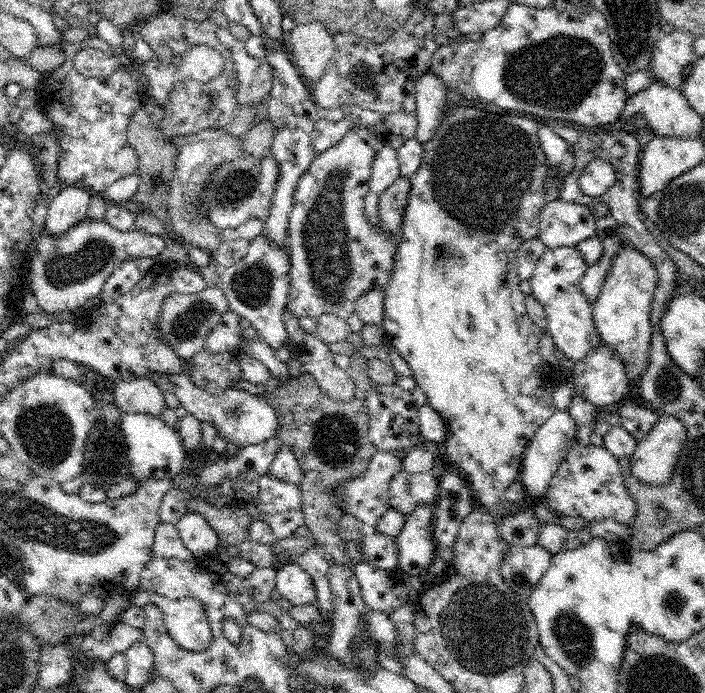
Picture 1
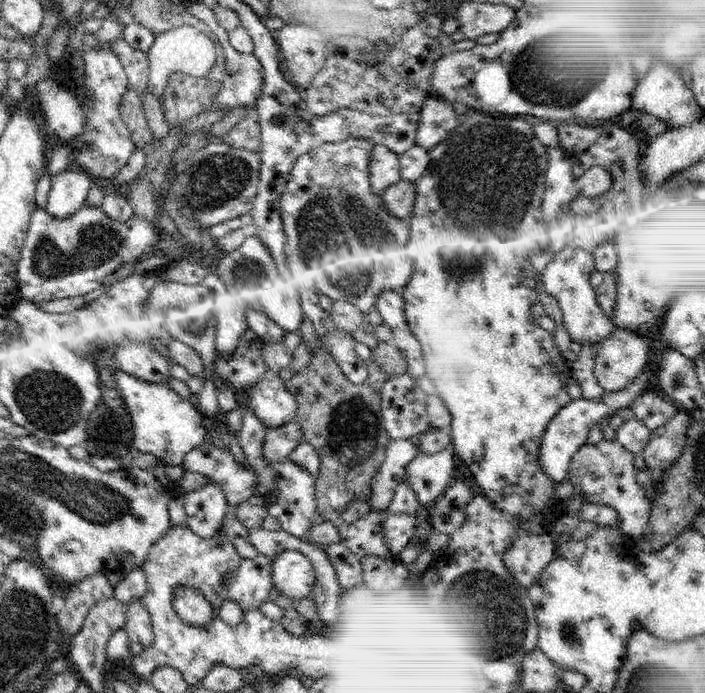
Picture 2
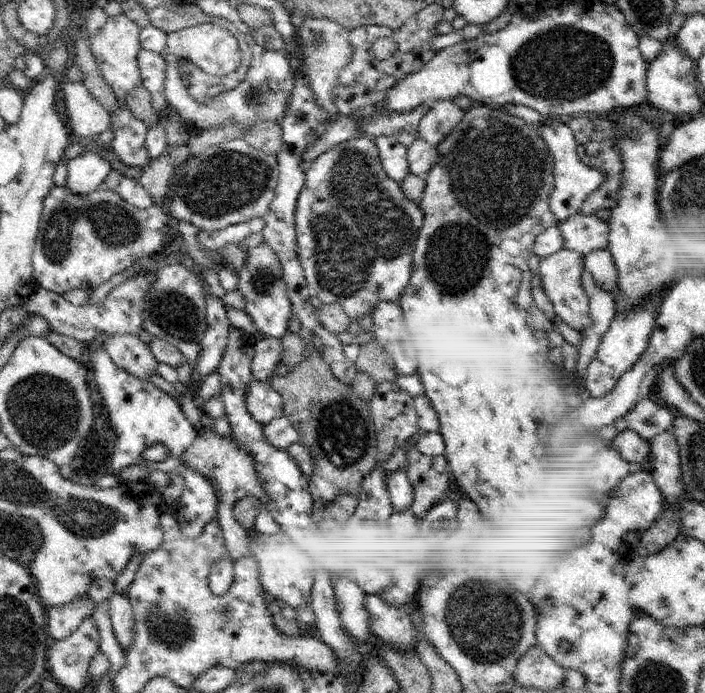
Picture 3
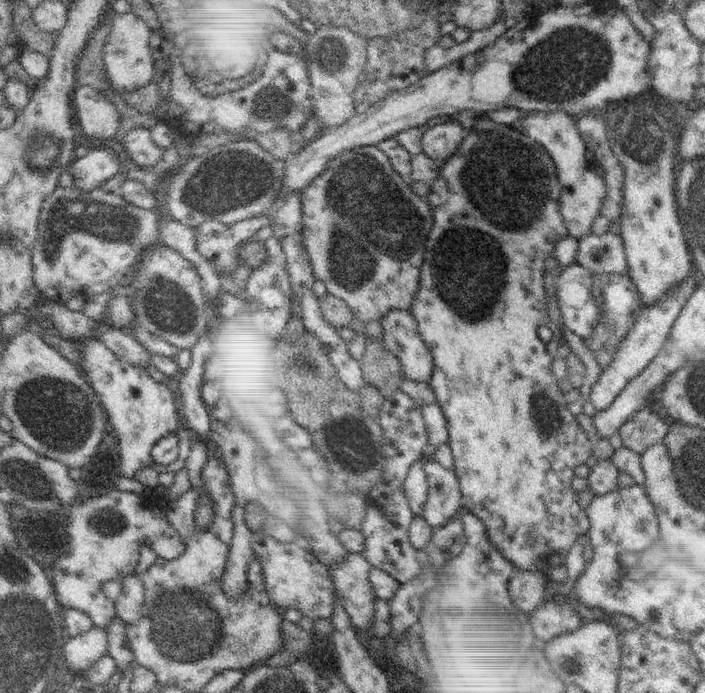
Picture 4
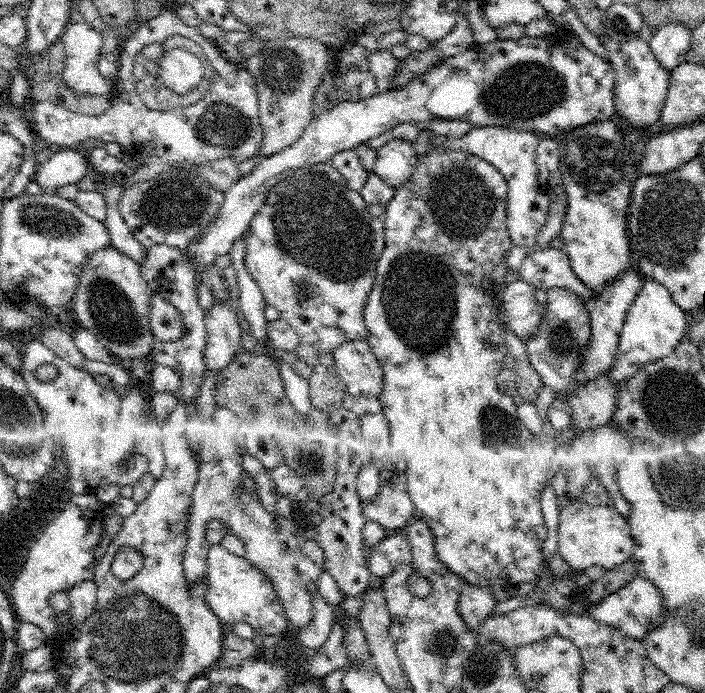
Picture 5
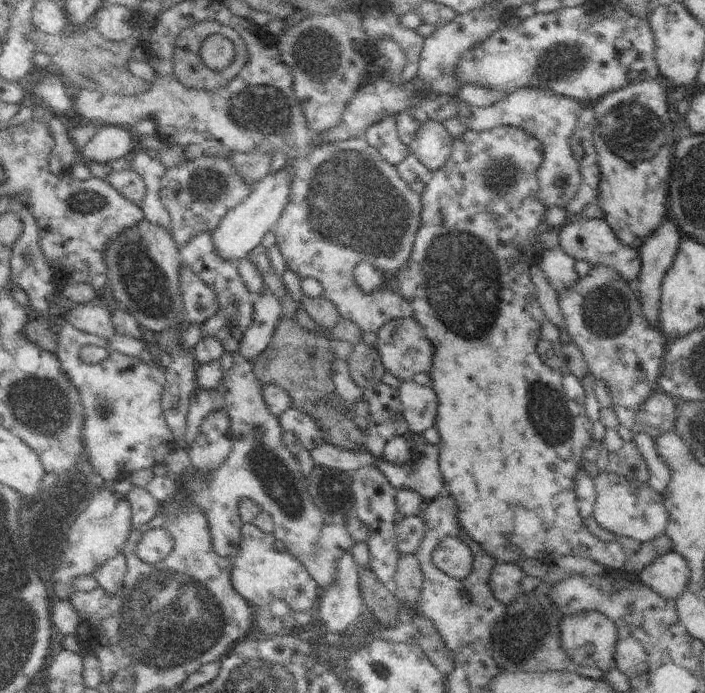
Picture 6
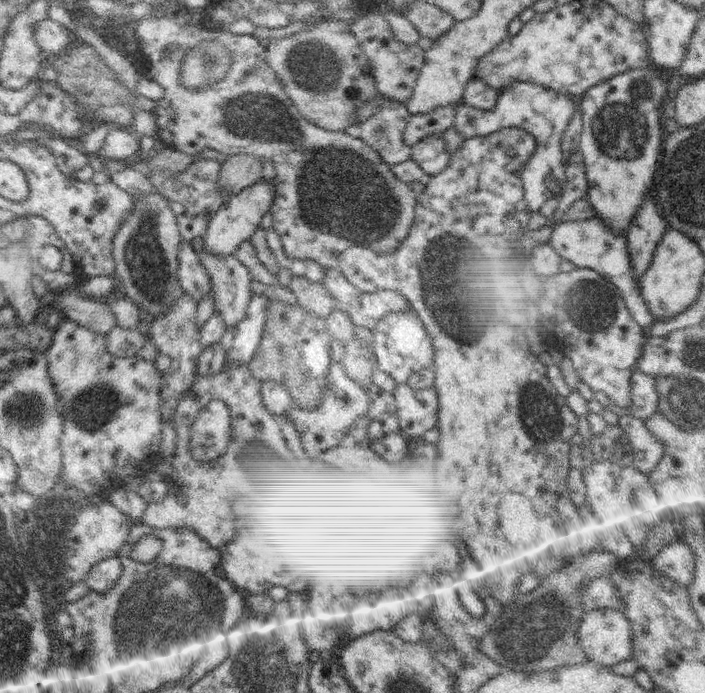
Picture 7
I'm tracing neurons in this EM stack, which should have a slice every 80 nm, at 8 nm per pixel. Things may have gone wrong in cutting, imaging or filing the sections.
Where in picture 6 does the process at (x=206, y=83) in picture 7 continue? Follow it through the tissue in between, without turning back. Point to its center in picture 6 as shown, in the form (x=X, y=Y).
(x=189, y=68)

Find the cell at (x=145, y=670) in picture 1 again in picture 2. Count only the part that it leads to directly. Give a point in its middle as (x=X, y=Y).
(x=139, y=627)

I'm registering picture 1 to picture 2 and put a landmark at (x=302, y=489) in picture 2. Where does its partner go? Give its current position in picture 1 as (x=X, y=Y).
(x=287, y=500)

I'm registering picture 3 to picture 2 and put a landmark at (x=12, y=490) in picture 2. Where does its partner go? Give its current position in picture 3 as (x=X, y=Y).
(x=5, y=509)

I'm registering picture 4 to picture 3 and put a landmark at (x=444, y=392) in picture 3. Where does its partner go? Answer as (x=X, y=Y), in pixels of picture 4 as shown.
(x=456, y=405)

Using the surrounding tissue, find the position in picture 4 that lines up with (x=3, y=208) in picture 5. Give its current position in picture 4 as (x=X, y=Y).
(x=41, y=199)

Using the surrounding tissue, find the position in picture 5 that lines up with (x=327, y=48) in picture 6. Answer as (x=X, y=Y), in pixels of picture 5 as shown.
(x=292, y=70)

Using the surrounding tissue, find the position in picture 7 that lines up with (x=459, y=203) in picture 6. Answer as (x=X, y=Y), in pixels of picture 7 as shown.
(x=455, y=203)

